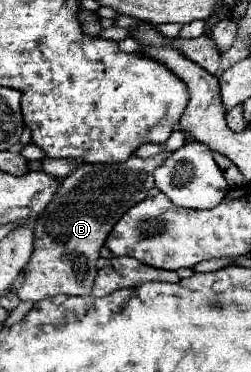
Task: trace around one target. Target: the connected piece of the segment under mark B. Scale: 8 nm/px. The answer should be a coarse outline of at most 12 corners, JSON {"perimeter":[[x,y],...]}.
{"perimeter":[[171,153],[85,163],[35,221],[21,301],[89,295]]}

